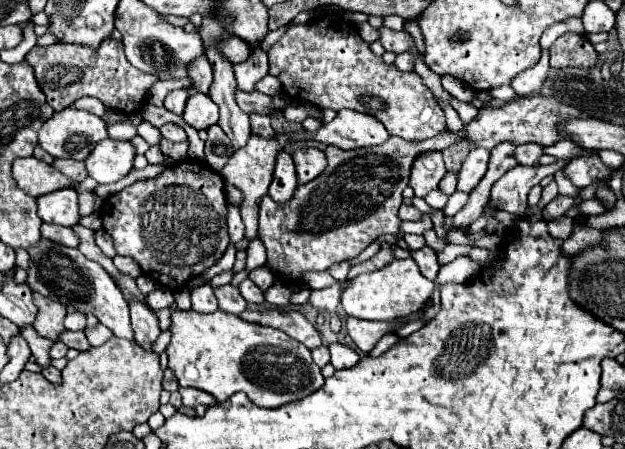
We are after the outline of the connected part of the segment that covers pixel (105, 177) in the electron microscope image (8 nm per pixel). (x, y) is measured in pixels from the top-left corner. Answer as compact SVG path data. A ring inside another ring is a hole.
M105 138L93 150L93 154L85 160L87 172L99 184L111 184L125 178L135 160L135 146L129 140L113 140Z

